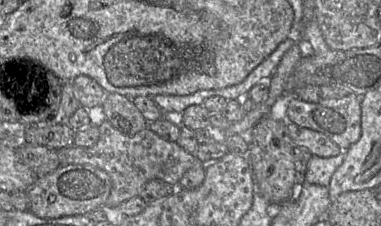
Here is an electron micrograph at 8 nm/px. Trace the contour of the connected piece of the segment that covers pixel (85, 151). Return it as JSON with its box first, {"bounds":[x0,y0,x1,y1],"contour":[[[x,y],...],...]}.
{"bounds":[57,120,204,208],"contour":[[[108,120],[98,127],[100,138],[91,147],[72,145],[57,149],[62,166],[92,165],[105,171],[112,183],[112,190],[105,206],[114,208],[122,202],[139,196],[147,182],[162,180],[171,185],[179,185],[183,175],[195,165],[204,165],[195,155],[188,153],[177,142],[167,141],[146,128],[129,136],[114,128]]]}

